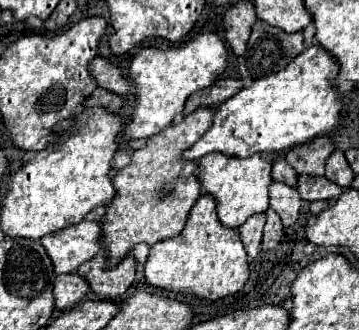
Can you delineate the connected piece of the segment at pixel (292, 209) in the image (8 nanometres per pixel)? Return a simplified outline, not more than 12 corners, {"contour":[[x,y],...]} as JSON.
{"contour":[[272,182],[270,208],[292,226],[302,206],[296,188]]}

